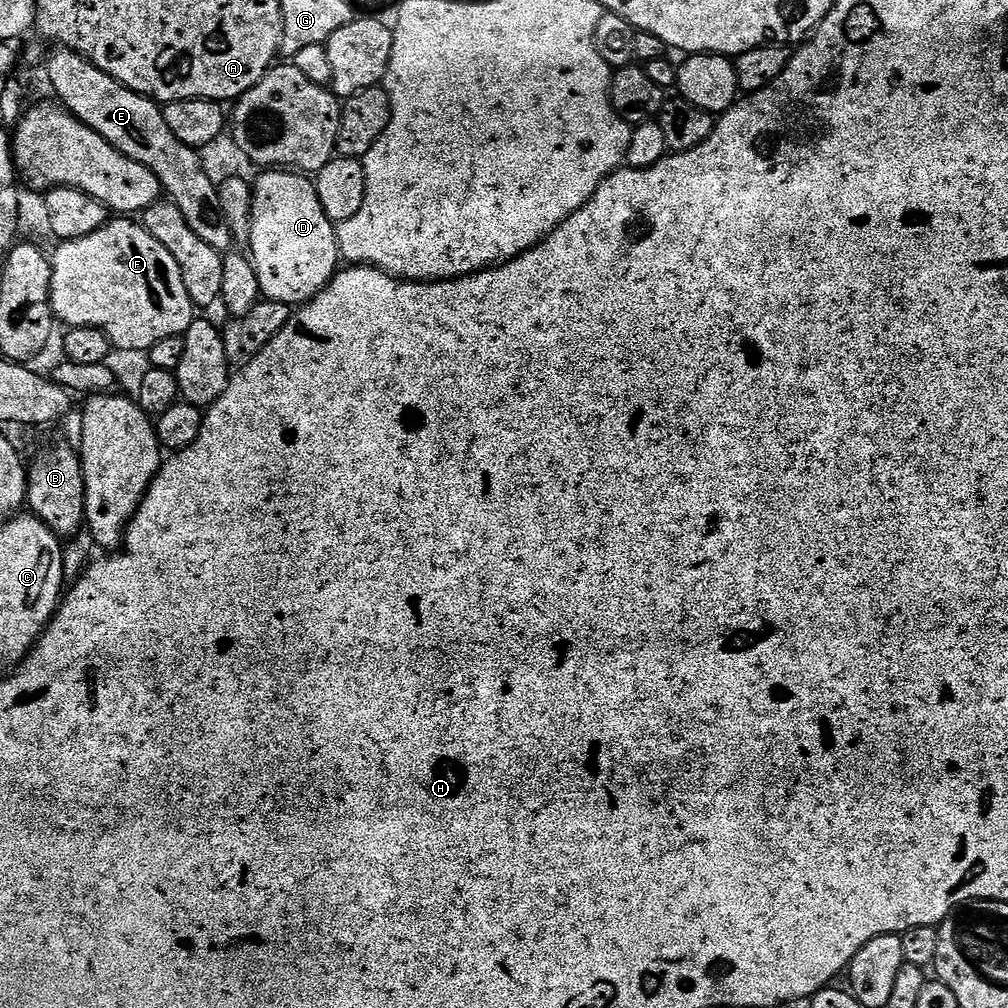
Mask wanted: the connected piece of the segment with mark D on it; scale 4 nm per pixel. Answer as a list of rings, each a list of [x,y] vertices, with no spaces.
[[[296,170],[261,173],[252,189],[252,222],[247,245],[260,295],[265,300],[299,306],[313,300],[338,271],[342,257],[336,245],[336,224],[322,210],[315,183],[307,175]]]

